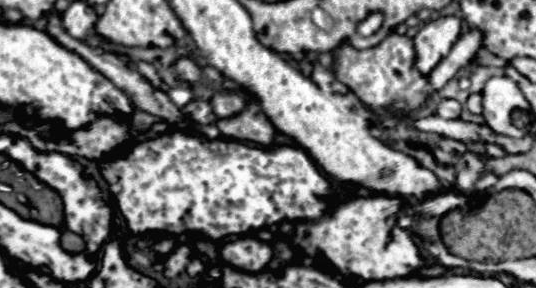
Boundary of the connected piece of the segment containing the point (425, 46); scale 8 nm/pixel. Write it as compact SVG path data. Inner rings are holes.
M439 17L425 23L423 29L413 39L417 49L415 67L427 75L451 51L459 35L461 35L459 17Z

